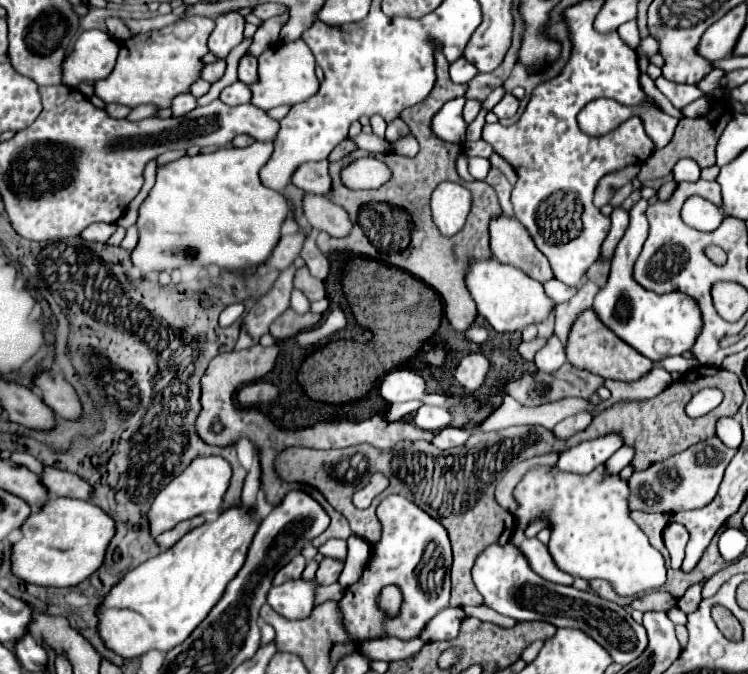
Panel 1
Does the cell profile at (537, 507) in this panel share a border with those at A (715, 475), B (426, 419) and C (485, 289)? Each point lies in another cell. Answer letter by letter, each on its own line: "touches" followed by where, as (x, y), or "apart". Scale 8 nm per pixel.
A: touches (630, 495)
B: apart
C: apart

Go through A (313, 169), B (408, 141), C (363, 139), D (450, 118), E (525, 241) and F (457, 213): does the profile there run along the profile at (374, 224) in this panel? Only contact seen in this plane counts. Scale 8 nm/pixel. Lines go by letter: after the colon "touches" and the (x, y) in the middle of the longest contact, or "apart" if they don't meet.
A: touches (330, 179)
B: touches (407, 156)
C: touches (364, 150)
D: touches (435, 114)
E: touches (488, 233)
F: touches (468, 213)

